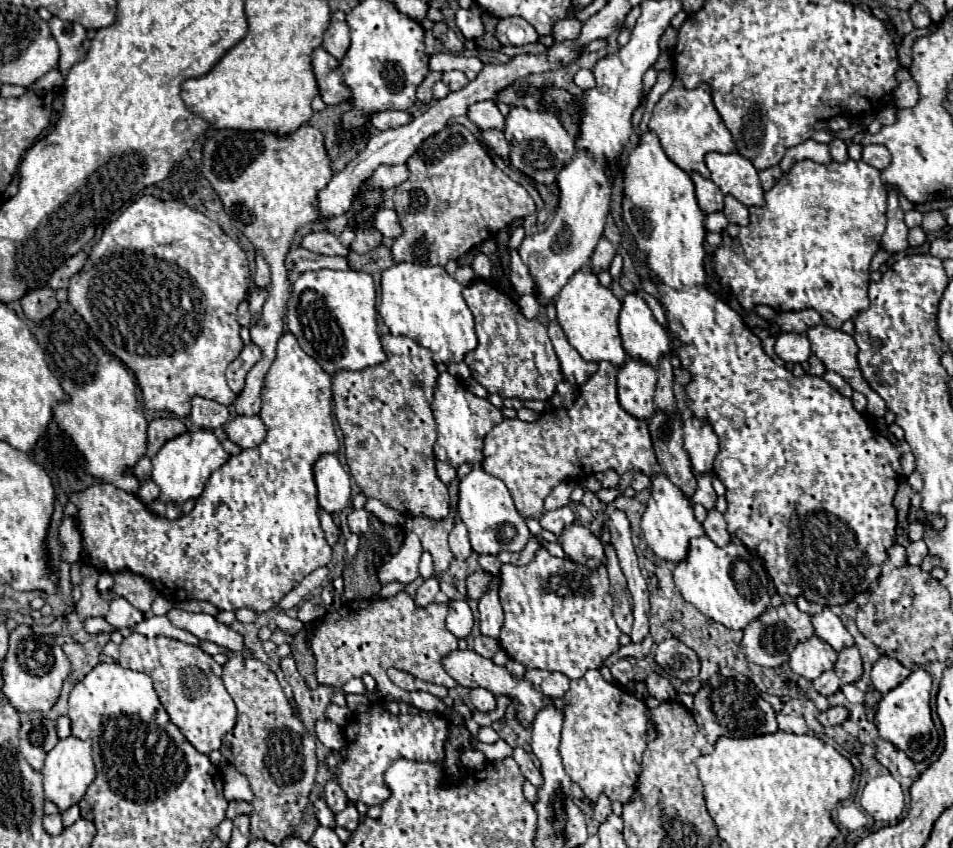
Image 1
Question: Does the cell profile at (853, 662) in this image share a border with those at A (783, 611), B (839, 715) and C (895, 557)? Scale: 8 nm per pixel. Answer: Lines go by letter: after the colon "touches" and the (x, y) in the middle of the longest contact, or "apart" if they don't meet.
A: apart
B: apart
C: apart

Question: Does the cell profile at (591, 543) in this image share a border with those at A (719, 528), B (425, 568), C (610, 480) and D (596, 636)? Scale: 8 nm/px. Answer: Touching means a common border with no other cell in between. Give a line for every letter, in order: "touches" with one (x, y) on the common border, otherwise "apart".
A: apart
B: apart
C: apart
D: touches (584, 564)

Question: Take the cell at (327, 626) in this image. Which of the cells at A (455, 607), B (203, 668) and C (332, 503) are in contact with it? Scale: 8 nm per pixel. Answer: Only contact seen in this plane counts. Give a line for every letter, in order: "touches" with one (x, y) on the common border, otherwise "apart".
A: touches (446, 625)
B: apart
C: apart

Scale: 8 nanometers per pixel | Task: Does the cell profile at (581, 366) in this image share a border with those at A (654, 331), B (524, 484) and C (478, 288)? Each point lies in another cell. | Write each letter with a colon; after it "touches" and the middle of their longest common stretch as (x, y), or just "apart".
A: apart
B: touches (590, 377)
C: touches (555, 352)

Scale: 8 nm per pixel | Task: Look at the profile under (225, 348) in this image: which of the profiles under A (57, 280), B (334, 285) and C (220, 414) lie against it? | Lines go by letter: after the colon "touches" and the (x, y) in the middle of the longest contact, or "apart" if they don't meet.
A: touches (78, 271)
B: apart
C: touches (204, 398)

